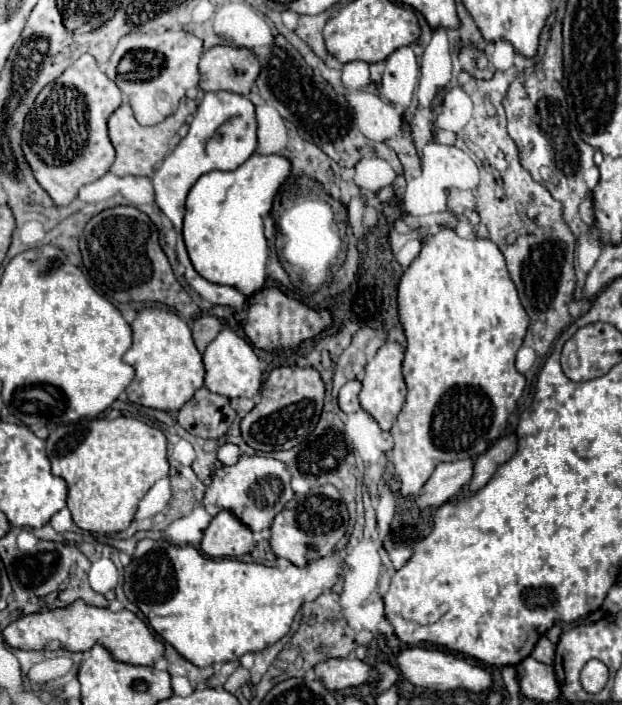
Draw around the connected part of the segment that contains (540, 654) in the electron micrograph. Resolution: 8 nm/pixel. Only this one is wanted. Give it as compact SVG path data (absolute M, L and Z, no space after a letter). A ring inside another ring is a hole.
M542 636L536 642L534 650L532 650L532 658L542 662L542 664L552 664L552 660L554 660L554 644L546 636Z

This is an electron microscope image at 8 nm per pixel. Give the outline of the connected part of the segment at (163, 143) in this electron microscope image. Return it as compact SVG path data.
M184 98L180 108L168 116L164 122L156 124L156 126L140 126L132 114L132 108L124 102L118 110L112 112L112 116L108 118L108 132L110 132L110 140L112 146L116 150L116 160L110 166L110 172L116 176L152 176L154 168L158 162L164 160L164 156L170 152L170 140L174 134L178 134L180 126L184 124L186 116L192 114L192 104L188 104L188 100Z

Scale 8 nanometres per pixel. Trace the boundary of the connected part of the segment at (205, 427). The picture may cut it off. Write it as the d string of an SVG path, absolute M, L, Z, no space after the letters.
M200 388L200 390L192 396L192 400L188 400L188 402L180 408L180 412L178 412L178 424L180 424L184 430L188 430L190 434L200 436L200 438L220 438L220 436L230 428L230 424L234 422L234 418L236 418L236 412L230 408L228 398L222 398L222 396L218 396L218 394L212 394L212 392L206 390L206 388Z

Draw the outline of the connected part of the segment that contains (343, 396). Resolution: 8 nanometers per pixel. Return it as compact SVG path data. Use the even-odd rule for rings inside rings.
M350 380L340 388L338 402L340 402L342 412L350 414L350 412L358 412L362 408L358 402L358 394L360 394L360 382L358 380Z

